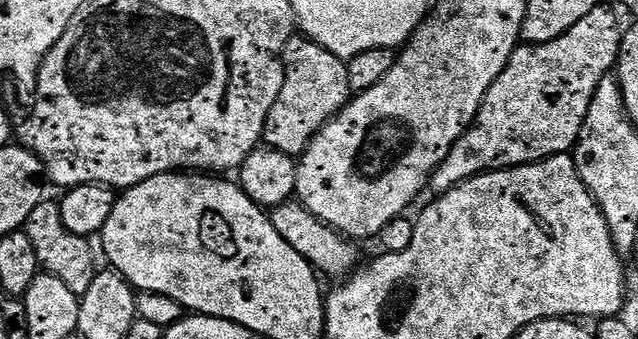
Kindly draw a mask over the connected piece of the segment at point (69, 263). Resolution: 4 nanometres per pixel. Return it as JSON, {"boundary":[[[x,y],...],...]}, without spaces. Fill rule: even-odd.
{"boundary":[[[45,198],[38,206],[34,206],[30,218],[26,218],[22,229],[34,245],[34,254],[38,258],[41,269],[47,275],[58,278],[70,290],[70,294],[81,297],[90,290],[90,282],[94,282],[98,265],[96,265],[96,252],[92,249],[93,241],[87,236],[79,236],[71,230],[66,230],[62,222],[62,210],[55,199]]]}

